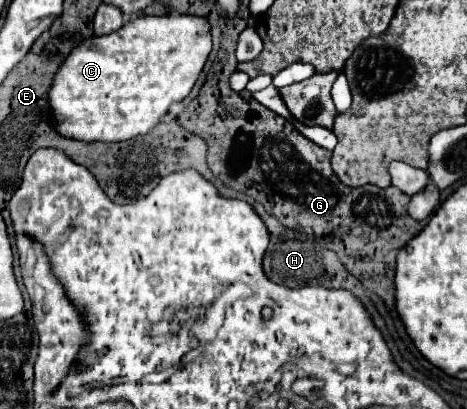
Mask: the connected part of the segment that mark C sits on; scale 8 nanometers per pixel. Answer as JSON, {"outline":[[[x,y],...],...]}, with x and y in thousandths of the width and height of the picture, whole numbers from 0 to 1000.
{"outline":[[[302,39],[229,88],[199,88],[152,122],[105,215],[118,313],[173,347],[263,347],[315,328],[366,254],[392,244],[452,127],[452,78],[426,39]]]}

